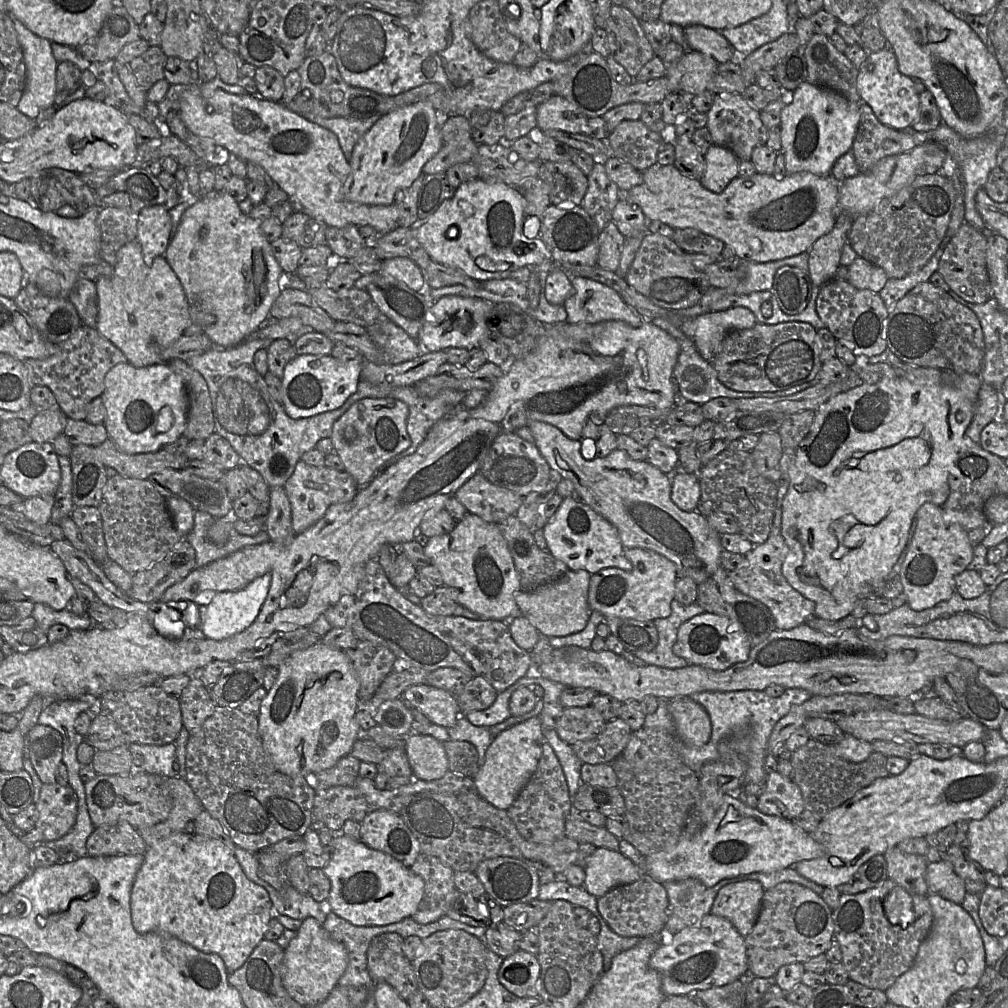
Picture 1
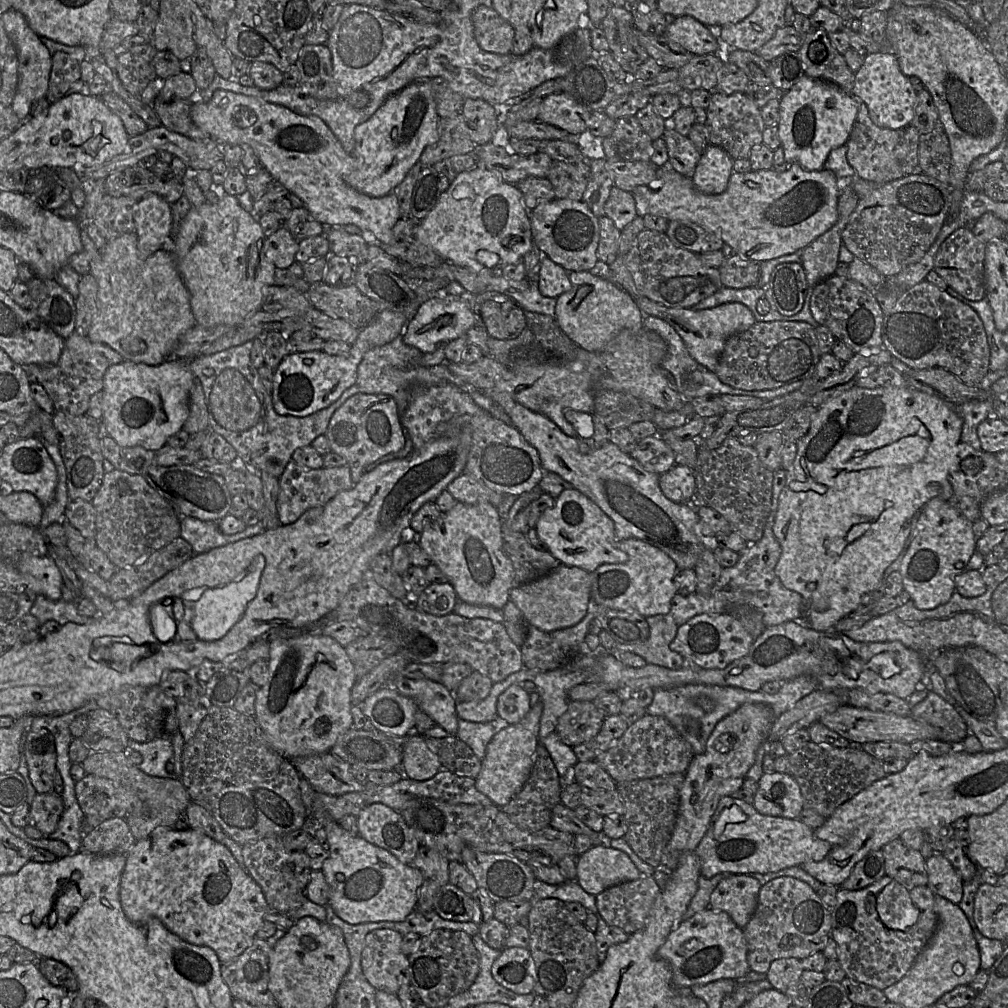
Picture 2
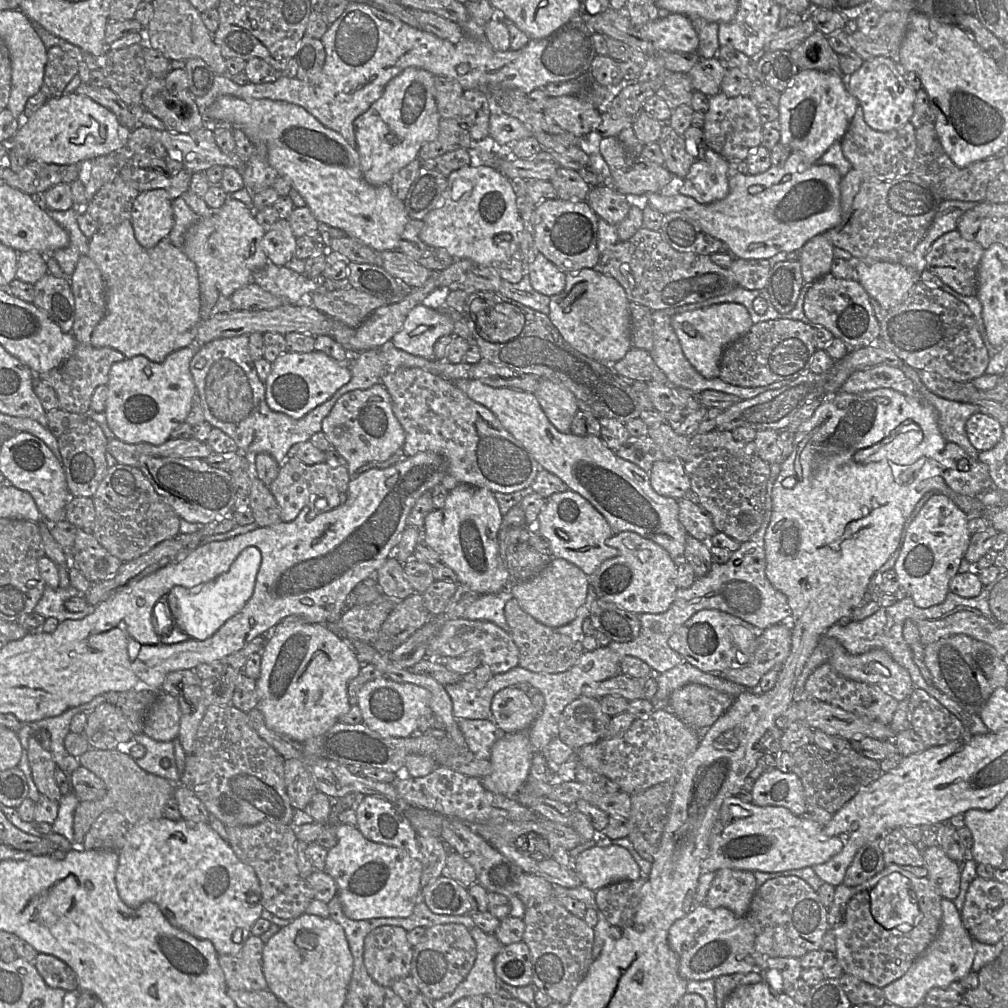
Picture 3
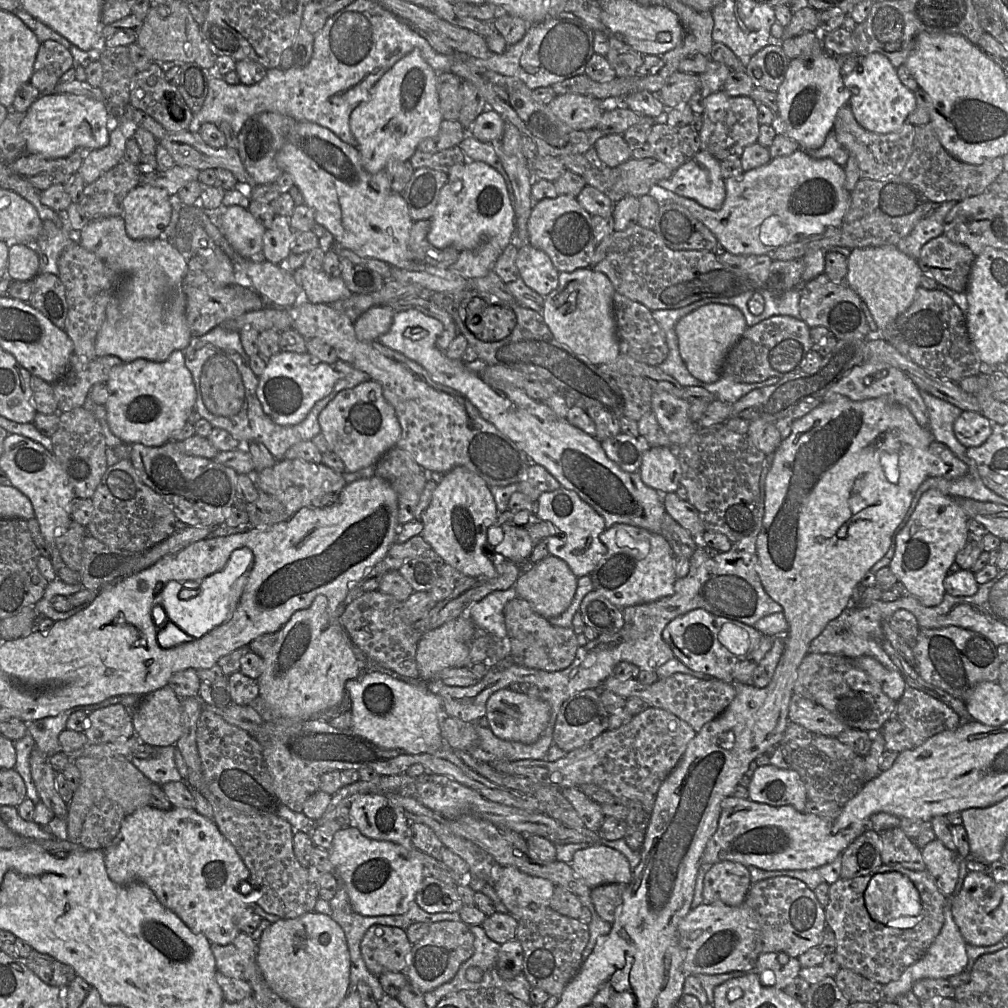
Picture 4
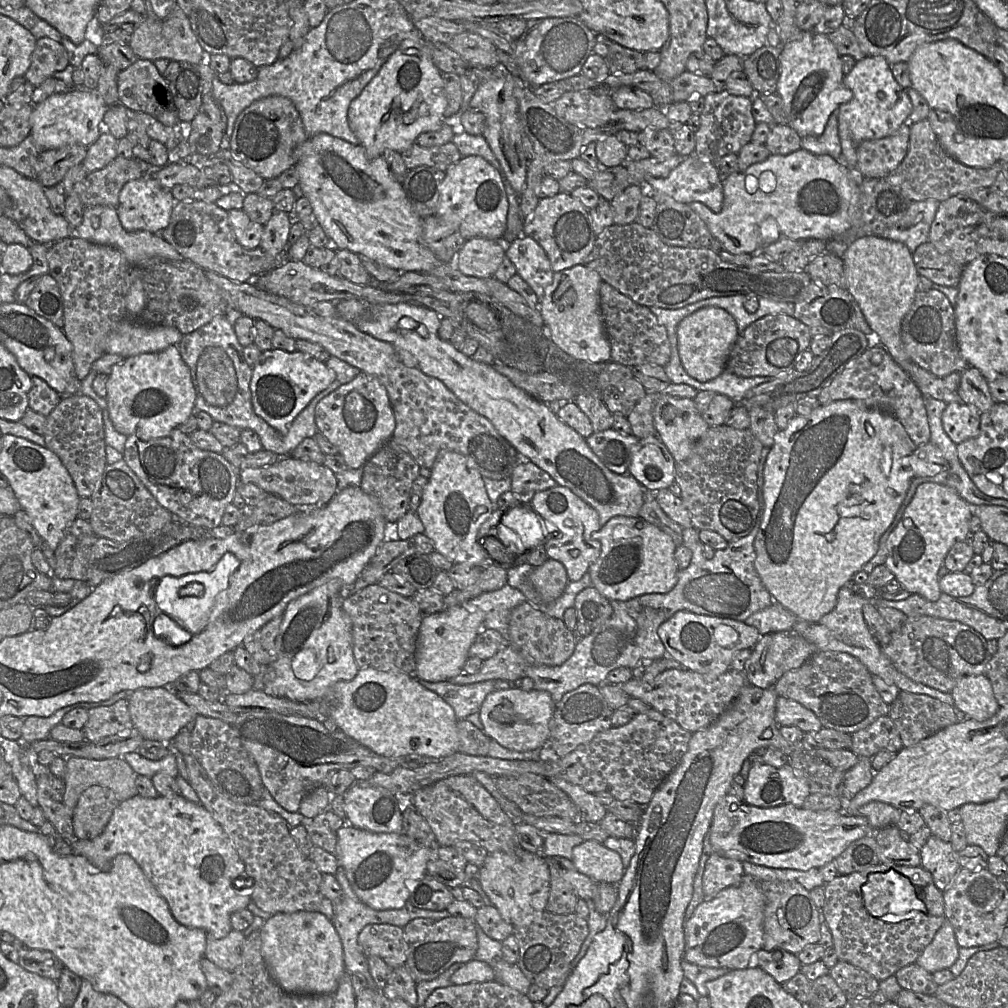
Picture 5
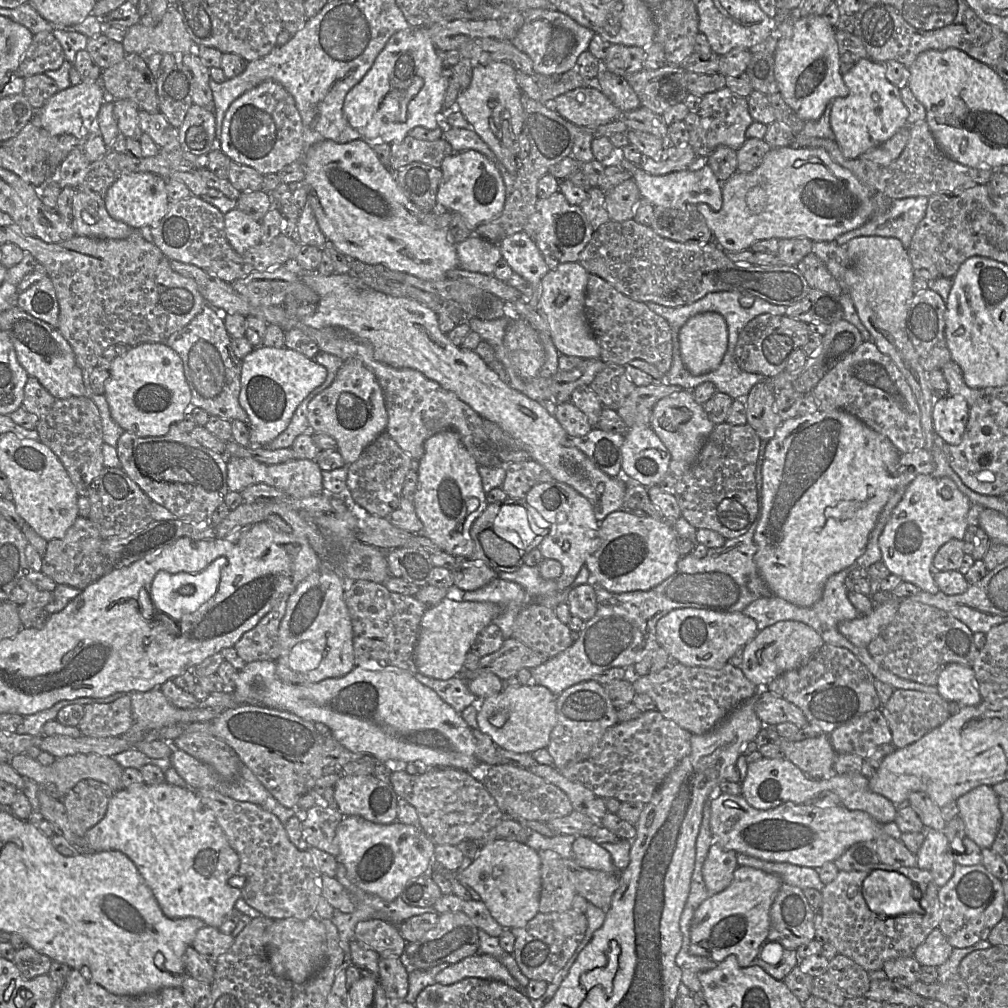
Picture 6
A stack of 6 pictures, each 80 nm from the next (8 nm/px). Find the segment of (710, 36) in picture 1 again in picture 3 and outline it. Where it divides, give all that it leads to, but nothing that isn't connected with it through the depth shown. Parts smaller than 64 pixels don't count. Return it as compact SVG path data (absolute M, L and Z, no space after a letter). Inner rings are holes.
M670 13L641 27L639 32L657 48L678 52L697 52L699 38L690 19L683 14Z

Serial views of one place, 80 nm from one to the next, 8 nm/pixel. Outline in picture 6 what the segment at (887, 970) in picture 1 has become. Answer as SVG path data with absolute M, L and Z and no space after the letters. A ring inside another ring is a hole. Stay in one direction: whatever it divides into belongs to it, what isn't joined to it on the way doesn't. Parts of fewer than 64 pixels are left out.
M879 862L873 867L904 875L914 885L913 897L920 902L924 913L911 912L899 916L884 916L871 911L862 894L862 883L868 876L866 871L839 871L836 878L826 884L822 892L819 912L829 941L837 952L863 967L867 972L883 969L886 961L901 957L912 957L915 949L922 944L941 920L939 888L927 870L915 867L892 866Z

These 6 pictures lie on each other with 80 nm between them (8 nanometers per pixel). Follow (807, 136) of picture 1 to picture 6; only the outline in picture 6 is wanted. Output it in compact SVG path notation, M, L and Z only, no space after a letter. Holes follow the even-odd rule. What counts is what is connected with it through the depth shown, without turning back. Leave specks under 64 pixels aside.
M796 13L794 21L779 23L777 28L779 39L774 58L779 93L804 121L818 120L830 101L849 94L840 73L841 54L835 30L825 15L796 17Z

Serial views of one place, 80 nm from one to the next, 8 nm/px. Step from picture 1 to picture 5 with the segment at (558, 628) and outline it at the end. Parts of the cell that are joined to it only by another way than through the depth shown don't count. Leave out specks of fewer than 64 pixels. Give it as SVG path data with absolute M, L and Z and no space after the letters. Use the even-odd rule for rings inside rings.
M548 558L540 566L533 568L529 582L544 602L552 602L563 594L569 579L564 565Z

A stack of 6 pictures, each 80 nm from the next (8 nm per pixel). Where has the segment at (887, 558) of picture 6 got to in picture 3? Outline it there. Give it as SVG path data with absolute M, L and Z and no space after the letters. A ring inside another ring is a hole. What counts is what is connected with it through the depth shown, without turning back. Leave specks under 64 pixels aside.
M936 493L929 497L910 523L893 569L898 575L900 585L908 591L908 595L918 607L929 608L944 602L950 591L950 580L958 573L958 568L969 547L972 534L968 528L968 520L968 516L949 497Z

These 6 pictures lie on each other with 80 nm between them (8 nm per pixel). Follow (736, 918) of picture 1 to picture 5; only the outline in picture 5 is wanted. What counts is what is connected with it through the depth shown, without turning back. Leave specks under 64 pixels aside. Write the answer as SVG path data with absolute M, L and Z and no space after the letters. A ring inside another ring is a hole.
M713 852L706 862L706 867L703 874L703 891L705 894L705 899L714 897L721 890L729 886L739 884L744 874L745 872L741 861L724 857L718 853Z

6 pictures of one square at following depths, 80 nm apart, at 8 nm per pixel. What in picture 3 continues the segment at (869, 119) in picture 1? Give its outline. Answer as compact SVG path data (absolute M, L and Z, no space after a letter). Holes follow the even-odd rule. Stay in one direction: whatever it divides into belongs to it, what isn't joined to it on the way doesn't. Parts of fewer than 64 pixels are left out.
M861 106L840 140L844 157L856 169L864 182L884 182L909 175L916 152L916 128L911 123L888 132L879 132L870 128L864 118Z

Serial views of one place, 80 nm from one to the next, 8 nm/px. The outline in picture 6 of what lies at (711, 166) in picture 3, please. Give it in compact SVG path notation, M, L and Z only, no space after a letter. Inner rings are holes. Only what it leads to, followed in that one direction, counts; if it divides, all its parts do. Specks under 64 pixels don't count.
M698 158L689 169L670 172L664 175L651 175L638 168L632 179L636 182L641 198L647 199L654 207L680 209L686 205L706 203L714 211L719 211L723 203L722 186L706 164L706 158Z

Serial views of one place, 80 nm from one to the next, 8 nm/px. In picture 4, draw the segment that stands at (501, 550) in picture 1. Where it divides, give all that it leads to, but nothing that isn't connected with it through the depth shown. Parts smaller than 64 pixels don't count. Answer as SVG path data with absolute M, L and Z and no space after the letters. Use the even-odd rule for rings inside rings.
M456 466L440 476L431 503L421 515L422 537L446 564L467 577L496 577L492 552L487 550L487 532L498 517L490 486L476 473L463 466Z

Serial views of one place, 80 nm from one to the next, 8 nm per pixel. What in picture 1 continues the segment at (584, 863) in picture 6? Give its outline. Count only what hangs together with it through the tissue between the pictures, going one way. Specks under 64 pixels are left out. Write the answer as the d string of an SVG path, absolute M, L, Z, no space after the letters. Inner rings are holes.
M598 847L584 866L585 890L599 898L611 889L640 879L642 873L633 861L619 852Z

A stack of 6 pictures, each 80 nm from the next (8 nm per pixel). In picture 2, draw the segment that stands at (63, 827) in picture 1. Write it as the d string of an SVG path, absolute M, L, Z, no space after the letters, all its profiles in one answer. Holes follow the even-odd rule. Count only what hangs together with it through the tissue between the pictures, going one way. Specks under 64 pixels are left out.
M38 794L31 803L34 826L47 835L57 829L63 813L63 800L61 794Z

